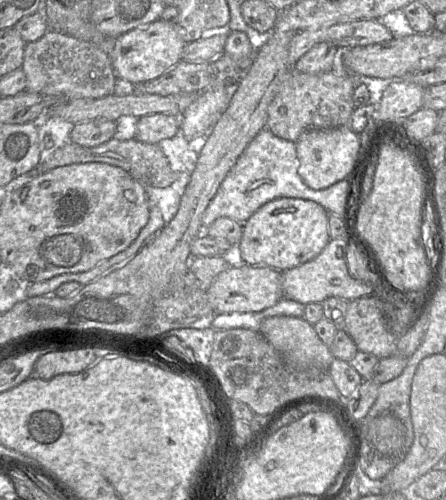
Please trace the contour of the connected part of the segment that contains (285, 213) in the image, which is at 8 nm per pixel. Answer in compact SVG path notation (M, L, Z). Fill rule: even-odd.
M277 198L261 206L242 227L238 243L243 264L284 271L314 259L331 239L328 212L316 202Z

